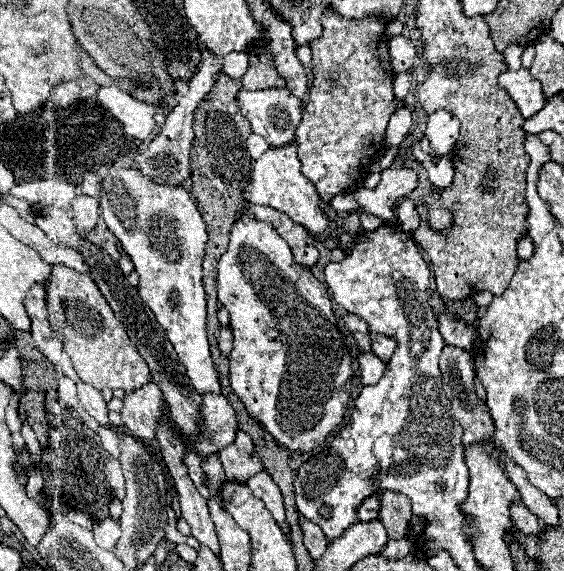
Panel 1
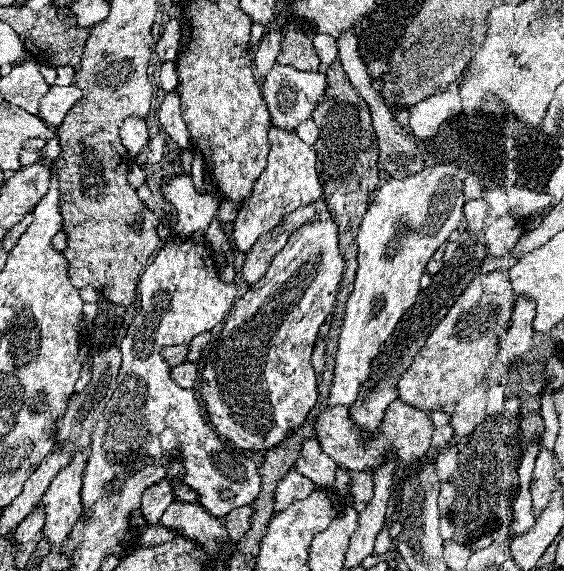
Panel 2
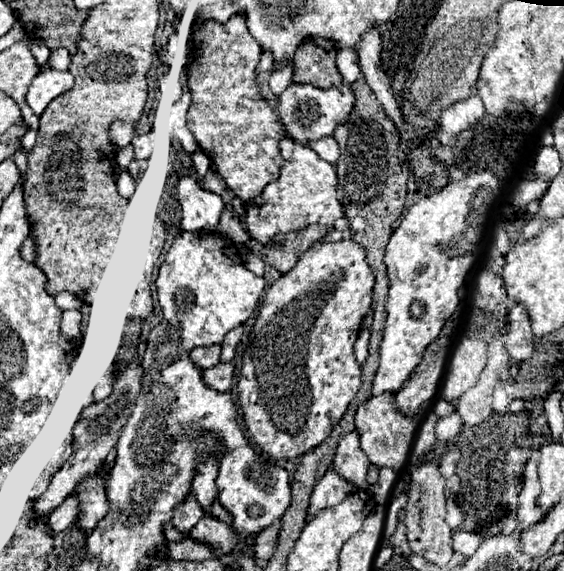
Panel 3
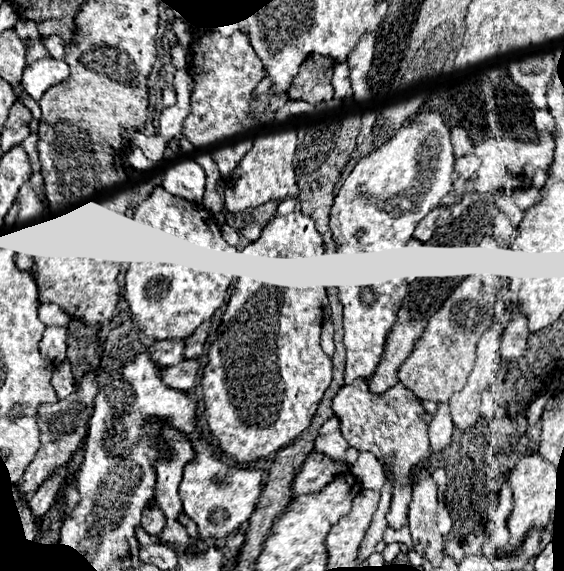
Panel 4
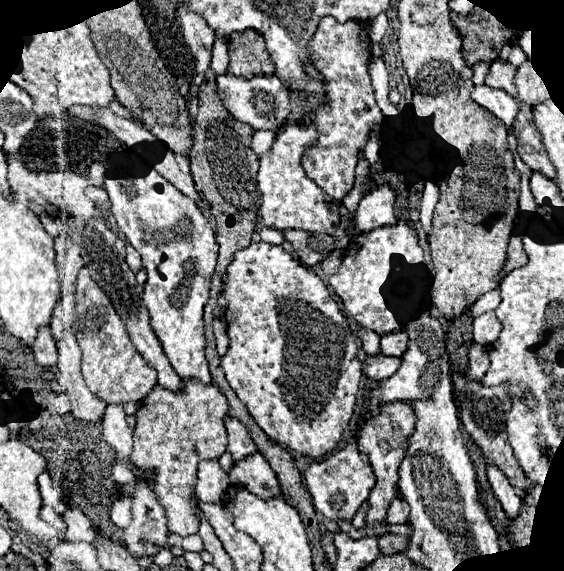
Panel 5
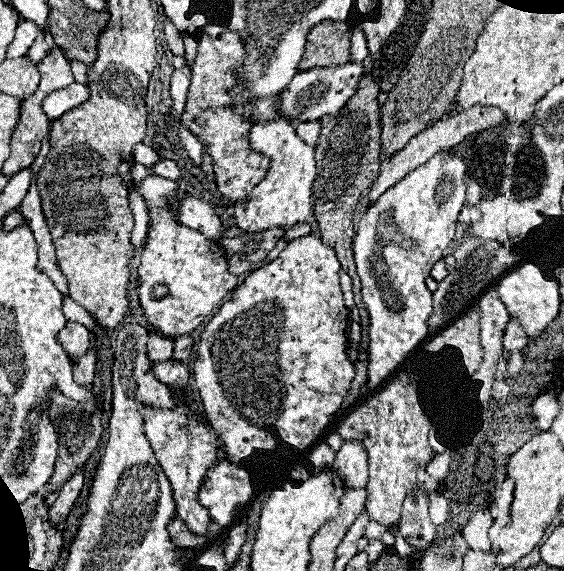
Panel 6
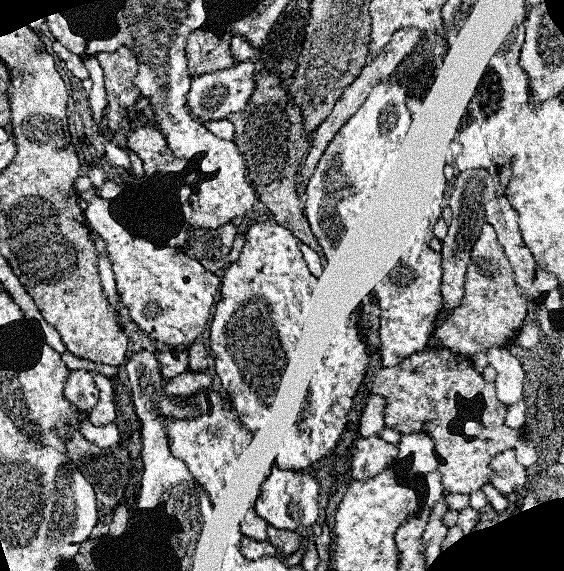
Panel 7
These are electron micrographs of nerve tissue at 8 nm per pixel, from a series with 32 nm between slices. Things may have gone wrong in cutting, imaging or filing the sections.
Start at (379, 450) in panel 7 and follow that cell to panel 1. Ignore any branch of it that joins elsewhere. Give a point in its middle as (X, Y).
(262, 485)

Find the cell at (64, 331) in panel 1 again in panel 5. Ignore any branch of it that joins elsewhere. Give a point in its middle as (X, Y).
(110, 367)

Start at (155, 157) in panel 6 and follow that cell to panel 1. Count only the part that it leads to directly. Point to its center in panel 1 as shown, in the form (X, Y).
(440, 173)

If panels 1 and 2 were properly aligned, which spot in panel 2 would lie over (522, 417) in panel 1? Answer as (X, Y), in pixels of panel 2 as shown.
(34, 418)

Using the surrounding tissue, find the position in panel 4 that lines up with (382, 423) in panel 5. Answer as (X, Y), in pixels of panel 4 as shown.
(172, 435)

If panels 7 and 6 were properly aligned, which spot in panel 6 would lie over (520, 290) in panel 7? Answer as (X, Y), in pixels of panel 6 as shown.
(484, 338)

